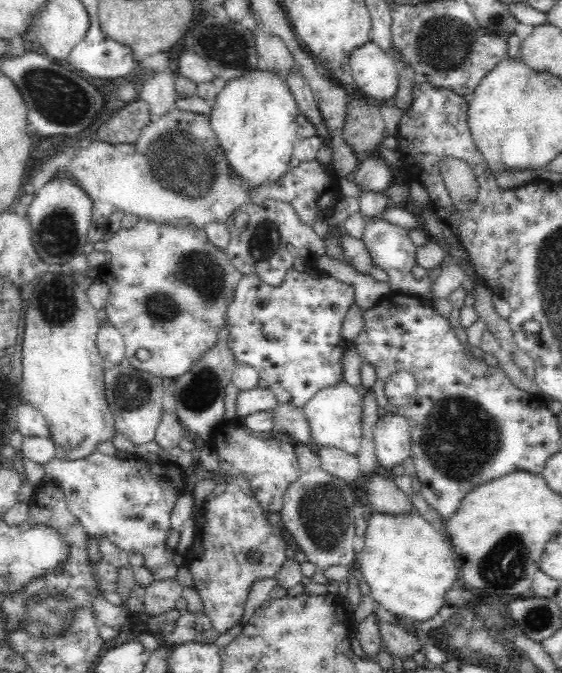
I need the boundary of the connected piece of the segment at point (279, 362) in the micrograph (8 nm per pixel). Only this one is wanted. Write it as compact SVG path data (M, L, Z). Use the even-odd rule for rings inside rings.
M289 268L278 286L262 282L256 273L242 275L235 288L234 300L227 309L229 348L234 352L237 363L248 364L258 372L260 383L274 393L278 404L302 409L319 390L343 381L342 358L347 350L342 347L342 342L345 342L342 325L352 304L355 304L354 287L326 273L314 278L306 271Z

